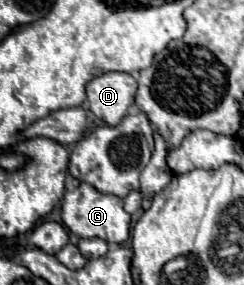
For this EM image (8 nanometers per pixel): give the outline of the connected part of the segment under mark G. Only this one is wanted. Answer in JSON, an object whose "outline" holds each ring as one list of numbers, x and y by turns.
{"outline":[[80,182,80,186,68,192,60,202,62,224,80,238,102,238,108,244,122,244,130,236,132,216,124,210,122,198,114,194,102,194,92,184]]}

